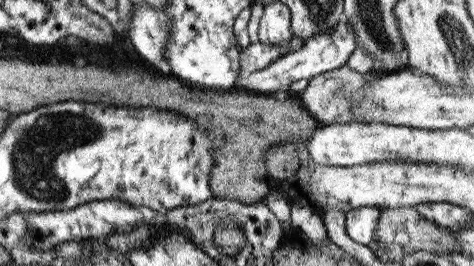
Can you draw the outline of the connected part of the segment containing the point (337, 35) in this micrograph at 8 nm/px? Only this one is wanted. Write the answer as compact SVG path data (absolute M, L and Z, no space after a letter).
M343 19L331 32L310 37L297 51L283 54L275 58L267 67L252 72L242 82L236 83L234 89L255 94L281 95L293 81L299 81L299 79L309 80L315 76L320 76L322 73L346 65L351 53L357 48L355 30L353 30L353 26L349 22Z

